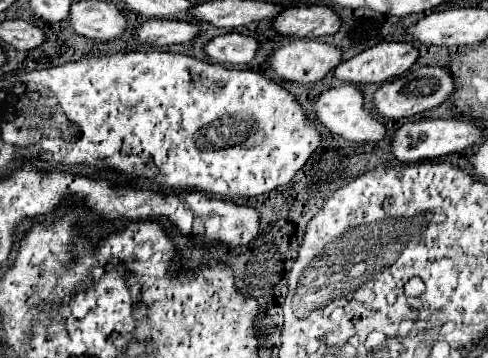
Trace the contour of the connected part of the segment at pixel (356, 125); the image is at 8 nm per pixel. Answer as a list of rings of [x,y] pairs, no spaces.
[[[341,84],[341,86],[335,86],[335,88],[329,88],[329,90],[321,92],[313,100],[313,110],[315,110],[317,120],[327,130],[331,130],[333,134],[339,134],[347,140],[353,140],[353,142],[379,142],[379,140],[385,138],[387,128],[363,108],[363,94],[359,92],[359,88],[355,84]]]

